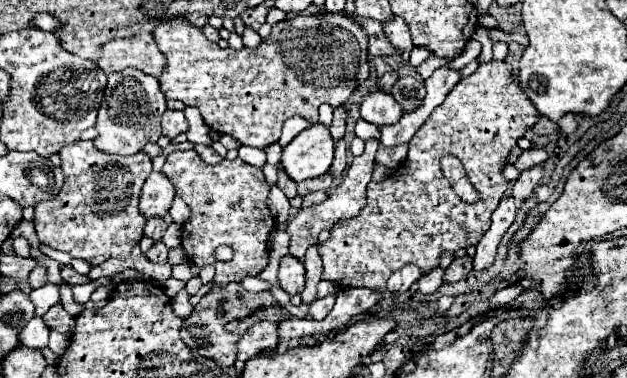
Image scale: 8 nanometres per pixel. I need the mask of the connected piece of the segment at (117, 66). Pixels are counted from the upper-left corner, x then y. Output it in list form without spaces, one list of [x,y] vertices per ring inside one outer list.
[[[139,31],[131,37],[105,43],[103,55],[97,63],[107,75],[133,67],[159,79],[161,71],[165,69],[165,55],[161,55],[153,33]]]

